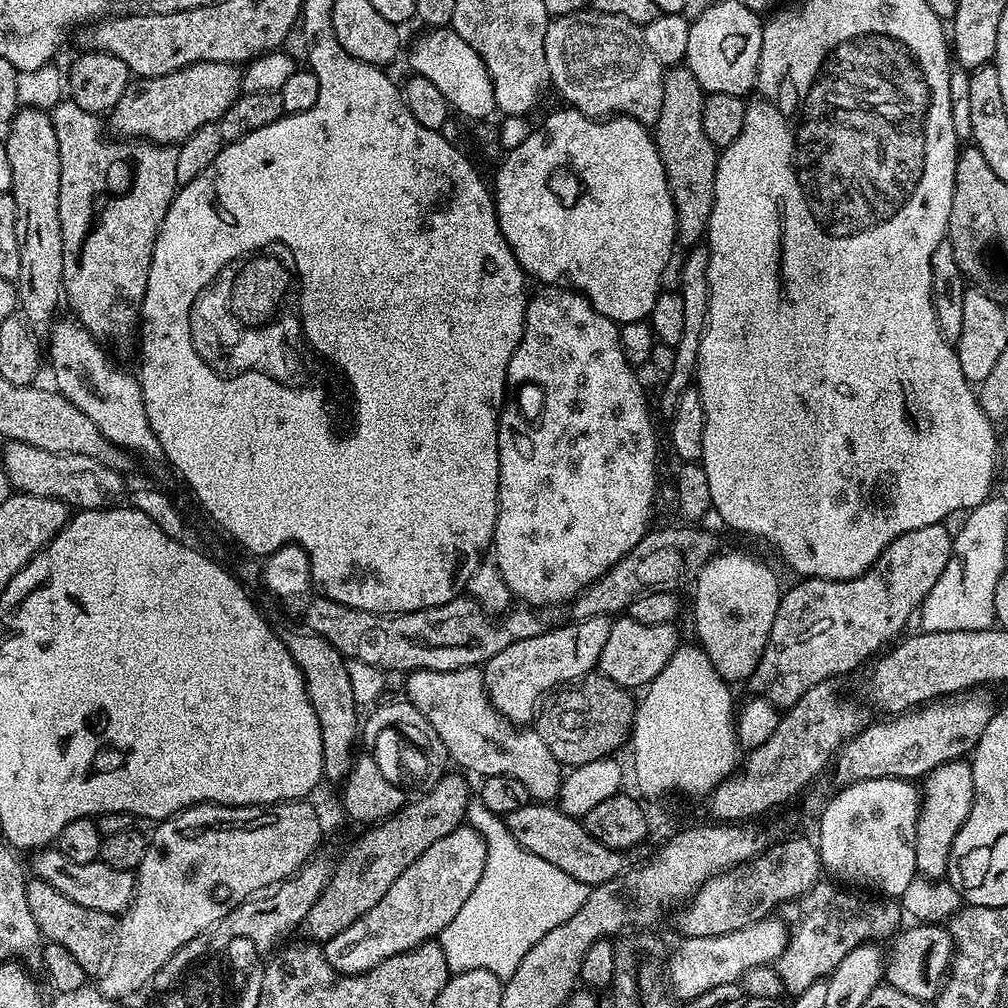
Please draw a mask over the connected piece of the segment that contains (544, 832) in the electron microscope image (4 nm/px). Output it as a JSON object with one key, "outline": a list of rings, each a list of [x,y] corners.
{"outline":[[[529,802],[522,810],[514,810],[506,817],[510,834],[527,852],[546,858],[558,870],[570,874],[578,882],[595,886],[625,871],[625,853],[598,842],[586,831],[577,817],[568,816],[555,803]]]}

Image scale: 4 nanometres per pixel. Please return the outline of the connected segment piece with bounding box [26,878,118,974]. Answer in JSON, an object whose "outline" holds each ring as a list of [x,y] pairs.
{"outline":[[[35,878],[28,880],[26,903],[30,905],[30,914],[34,914],[34,922],[38,922],[38,930],[45,941],[66,946],[66,950],[70,950],[70,954],[74,954],[74,959],[81,964],[85,974],[99,973],[112,952],[112,943],[116,940],[118,920],[113,913],[86,910],[86,906],[70,902],[66,894],[58,894],[58,890],[50,886],[50,882]]]}

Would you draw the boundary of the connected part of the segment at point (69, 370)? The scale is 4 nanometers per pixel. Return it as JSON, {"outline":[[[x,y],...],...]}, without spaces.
{"outline":[[[60,318],[53,323],[46,342],[46,356],[52,359],[55,391],[74,402],[74,406],[78,406],[78,410],[82,410],[82,414],[98,426],[111,444],[125,448],[137,457],[159,461],[164,451],[150,426],[150,418],[146,416],[139,379],[133,373],[131,376],[126,369],[119,368],[100,344],[103,343],[93,336],[92,331],[75,318]]]}

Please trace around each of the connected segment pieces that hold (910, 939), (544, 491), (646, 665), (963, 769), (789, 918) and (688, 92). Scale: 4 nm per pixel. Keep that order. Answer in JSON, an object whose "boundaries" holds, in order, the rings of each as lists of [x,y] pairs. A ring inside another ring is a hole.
{"boundaries":[[[[916,922],[911,926],[913,928],[905,927],[892,942],[892,952],[890,948],[886,956],[884,980],[894,986],[894,990],[910,994],[910,998],[932,1002],[940,995],[952,967],[952,934],[947,927],[940,924]]],[[[544,286],[541,292],[531,297],[526,310],[526,318],[524,319],[524,337],[520,339],[520,345],[514,350],[514,354],[510,358],[510,366],[508,367],[508,378],[513,385],[515,384],[537,384],[540,392],[544,395],[544,409],[540,412],[540,421],[537,424],[528,424],[528,420],[520,412],[515,412],[511,406],[505,407],[500,413],[500,433],[498,434],[498,450],[500,451],[500,485],[498,486],[498,498],[500,503],[496,510],[496,535],[494,537],[494,562],[500,570],[502,576],[506,578],[506,586],[510,586],[513,597],[517,601],[523,602],[528,606],[535,606],[545,610],[551,610],[555,604],[567,605],[573,598],[578,595],[583,588],[588,588],[598,578],[602,578],[602,574],[606,574],[606,570],[610,570],[620,559],[622,559],[628,551],[634,546],[638,546],[638,542],[643,538],[644,533],[649,531],[650,523],[648,519],[652,516],[652,503],[655,502],[656,496],[658,500],[658,488],[656,492],[656,428],[652,425],[652,412],[648,409],[648,396],[644,393],[644,388],[640,385],[637,369],[626,358],[624,347],[620,341],[620,325],[615,324],[610,318],[603,316],[598,310],[592,308],[591,302],[584,297],[583,292],[576,291],[571,286]]],[[[624,614],[612,620],[606,646],[600,655],[599,675],[618,682],[618,686],[629,690],[643,689],[651,684],[666,667],[666,662],[674,658],[680,649],[682,637],[675,623],[650,626],[646,622],[634,622],[632,617]]],[[[967,759],[946,762],[923,777],[916,835],[916,870],[923,879],[940,882],[947,877],[952,843],[958,830],[962,830],[975,797],[972,765]]],[[[817,882],[806,894],[783,905],[782,919],[788,926],[788,941],[774,967],[781,976],[785,993],[802,992],[827,978],[838,962],[859,944],[879,941],[879,936],[892,938],[901,931],[902,908],[895,899],[861,894],[836,882],[824,883]]],[[[687,66],[665,71],[662,110],[654,125],[656,149],[664,163],[676,211],[676,238],[681,245],[696,246],[705,239],[714,206],[714,182],[718,150],[702,130],[702,106],[706,93]]]]}

